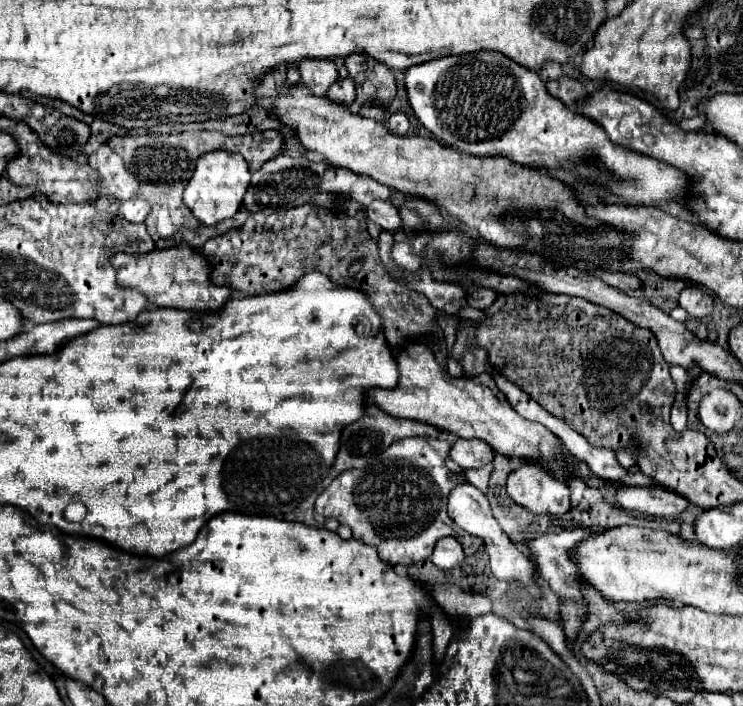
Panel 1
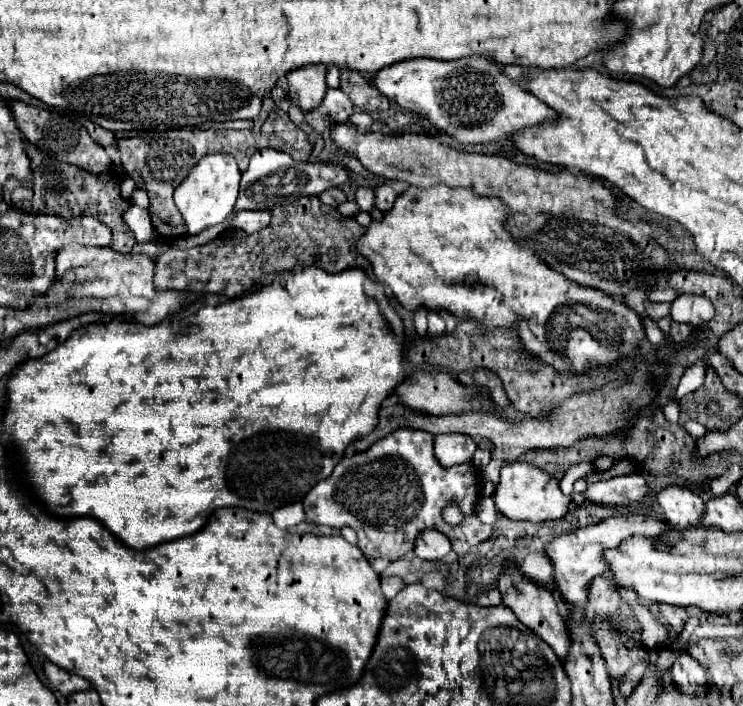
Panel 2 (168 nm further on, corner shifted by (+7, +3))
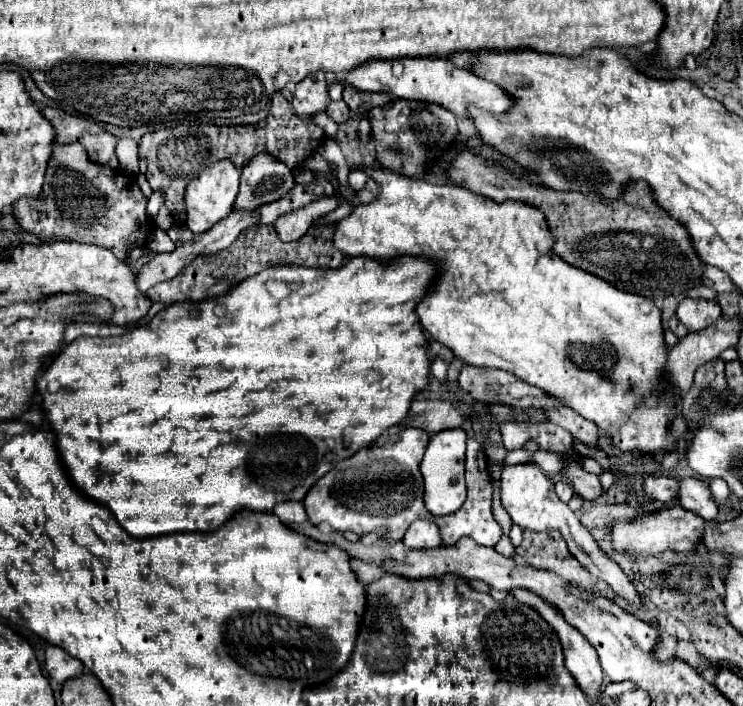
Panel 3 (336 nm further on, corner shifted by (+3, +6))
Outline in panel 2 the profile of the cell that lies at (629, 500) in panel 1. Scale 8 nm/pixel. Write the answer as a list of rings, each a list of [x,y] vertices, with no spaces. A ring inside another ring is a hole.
[[[624,475],[590,483],[584,497],[596,505],[622,505],[628,501],[640,501],[646,491],[648,485],[640,475]]]

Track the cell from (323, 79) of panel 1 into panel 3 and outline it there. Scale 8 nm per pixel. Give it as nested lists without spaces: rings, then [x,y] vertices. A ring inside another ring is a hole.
[[[324,70],[312,72],[304,78],[304,82],[296,84],[292,108],[298,116],[312,116],[324,112],[324,106],[330,102],[328,98],[328,82]]]

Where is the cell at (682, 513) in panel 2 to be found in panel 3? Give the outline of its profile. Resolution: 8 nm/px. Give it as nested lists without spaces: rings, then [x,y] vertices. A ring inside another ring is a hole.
[[[648,476],[644,480],[644,492],[658,502],[674,502],[678,500],[678,492],[680,492],[680,482],[672,476]]]

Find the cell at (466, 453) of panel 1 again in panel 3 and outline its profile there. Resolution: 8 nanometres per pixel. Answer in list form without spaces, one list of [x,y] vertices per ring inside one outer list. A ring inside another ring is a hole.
[[[462,428],[446,430],[440,434],[434,434],[430,438],[430,444],[426,448],[424,460],[422,460],[422,476],[424,476],[424,502],[426,508],[434,516],[456,512],[466,498],[466,486],[464,486],[464,452],[466,452],[466,432]]]

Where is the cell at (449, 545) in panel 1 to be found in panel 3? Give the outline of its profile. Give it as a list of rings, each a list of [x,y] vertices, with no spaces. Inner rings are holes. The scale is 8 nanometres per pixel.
[[[416,520],[402,540],[410,550],[432,550],[442,546],[440,528],[428,520]]]

